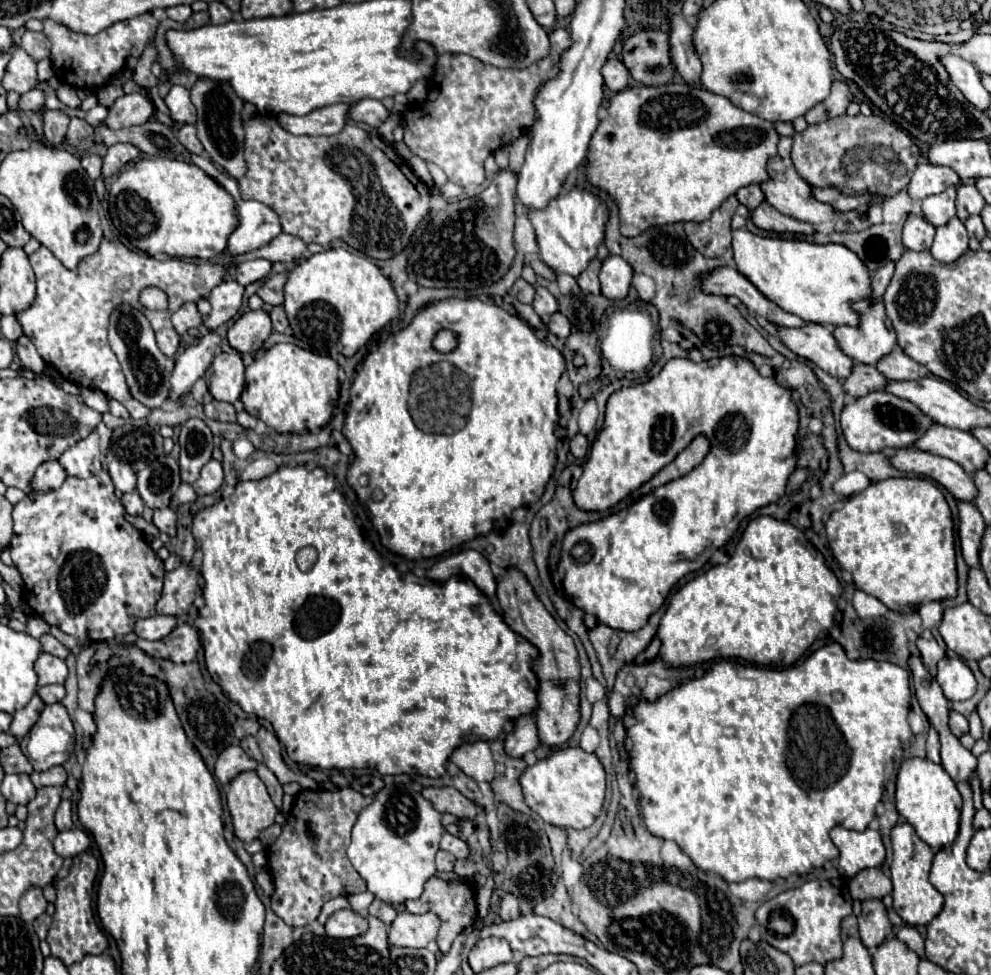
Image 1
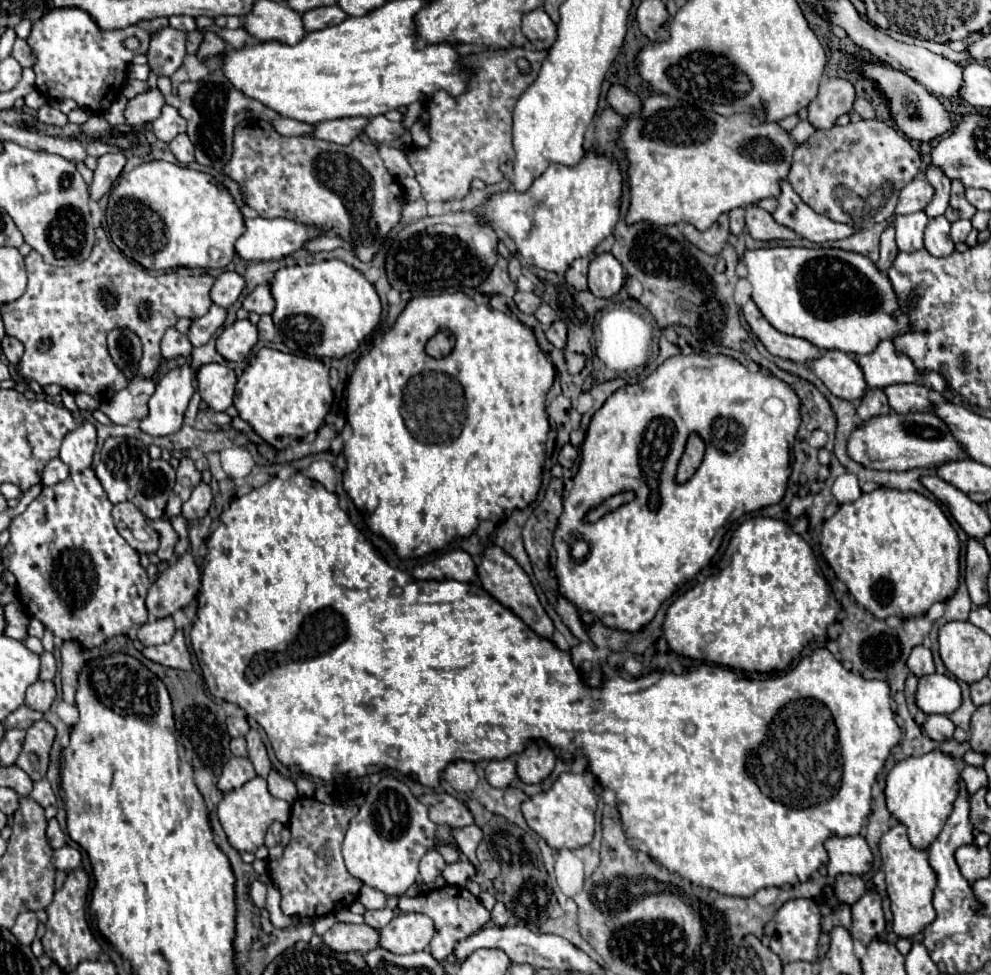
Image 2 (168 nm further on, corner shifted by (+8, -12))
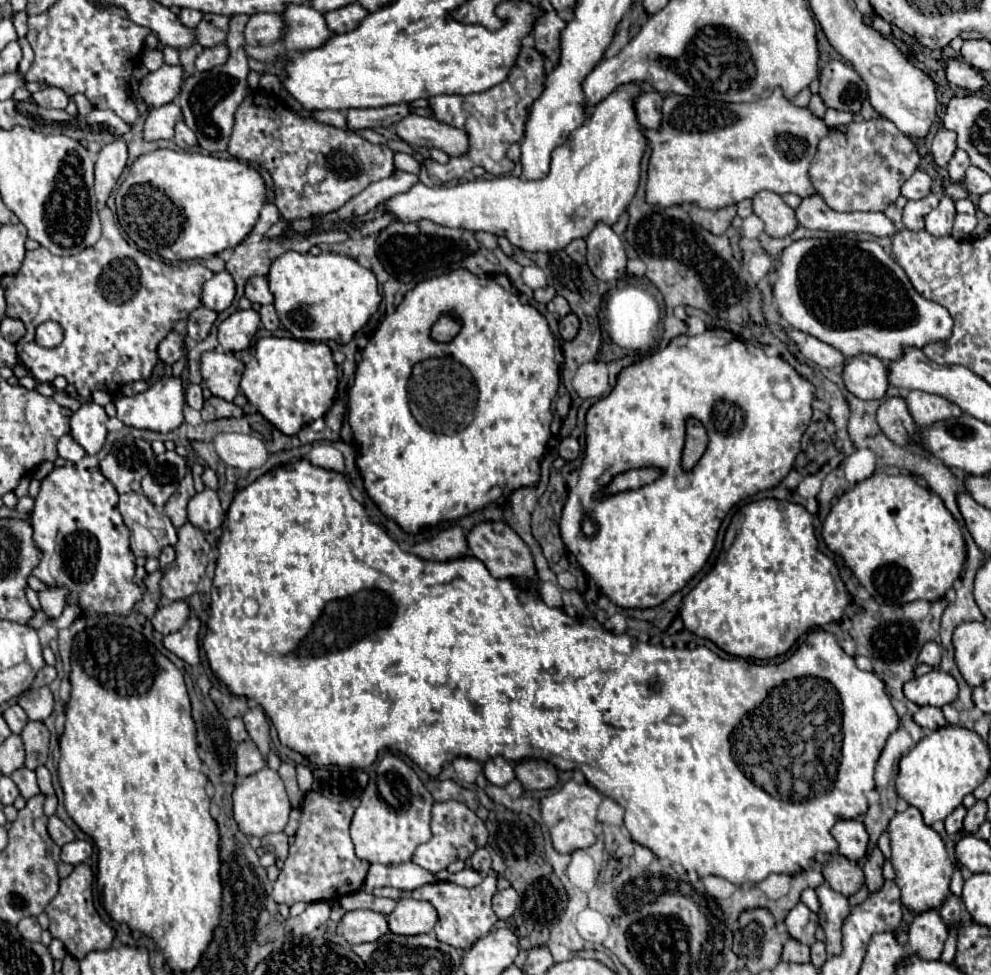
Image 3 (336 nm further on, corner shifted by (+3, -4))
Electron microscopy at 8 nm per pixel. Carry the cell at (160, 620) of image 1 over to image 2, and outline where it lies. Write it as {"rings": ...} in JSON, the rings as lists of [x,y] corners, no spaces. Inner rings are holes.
{"rings":[[[164,617],[164,619],[156,619],[152,623],[146,623],[138,629],[138,641],[142,645],[162,645],[168,643],[174,635],[174,621],[172,617]]]}

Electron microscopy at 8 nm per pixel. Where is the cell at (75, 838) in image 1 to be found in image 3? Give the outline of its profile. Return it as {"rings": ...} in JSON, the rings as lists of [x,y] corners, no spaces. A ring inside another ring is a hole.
{"rings":[[[71,841],[67,845],[61,847],[61,861],[63,863],[71,863],[71,865],[79,865],[83,861],[87,861],[87,857],[91,857],[93,847],[87,841]]]}

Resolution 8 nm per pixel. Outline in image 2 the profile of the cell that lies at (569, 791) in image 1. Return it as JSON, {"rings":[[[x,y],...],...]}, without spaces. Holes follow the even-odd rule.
{"rings":[[[562,773],[550,789],[540,791],[532,797],[528,797],[522,803],[522,813],[538,837],[542,837],[550,847],[554,849],[578,849],[582,845],[588,845],[594,835],[594,813],[596,813],[598,797],[596,793],[586,785],[584,777],[580,773]]]}

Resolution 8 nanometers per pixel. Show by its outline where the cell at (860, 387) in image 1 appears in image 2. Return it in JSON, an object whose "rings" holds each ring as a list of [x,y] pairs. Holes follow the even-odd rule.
{"rings":[[[866,389],[866,393],[860,399],[860,405],[856,407],[856,415],[862,421],[868,421],[874,415],[884,415],[888,411],[890,411],[890,405],[882,389]]]}

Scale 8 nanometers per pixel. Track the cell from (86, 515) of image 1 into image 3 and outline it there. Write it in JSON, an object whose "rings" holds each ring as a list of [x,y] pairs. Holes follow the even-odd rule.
{"rings":[[[69,463],[55,469],[43,479],[41,491],[35,497],[35,507],[31,511],[31,523],[35,529],[33,539],[41,549],[41,561],[33,575],[49,587],[67,587],[71,591],[69,603],[77,603],[85,615],[129,615],[129,611],[137,601],[141,601],[145,591],[139,583],[135,583],[135,557],[129,549],[129,531],[125,529],[123,517],[117,511],[117,497],[117,491],[97,467],[81,471],[73,463]]]}

